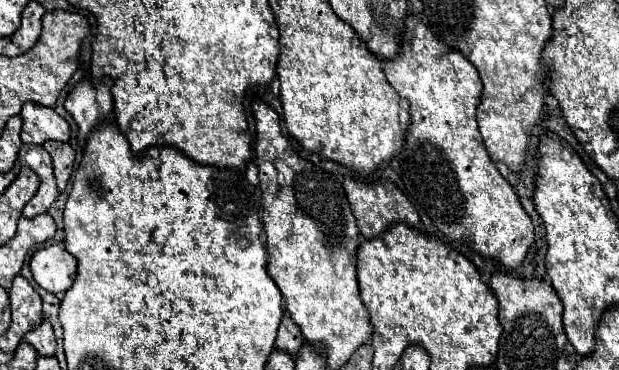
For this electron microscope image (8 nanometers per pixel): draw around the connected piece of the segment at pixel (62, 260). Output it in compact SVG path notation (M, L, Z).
M47 246L31 256L31 272L35 282L53 292L63 294L77 276L77 258L61 246Z

